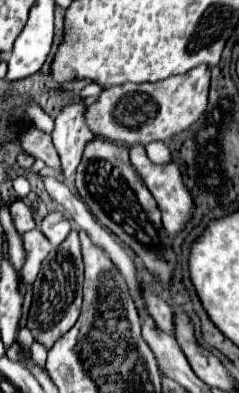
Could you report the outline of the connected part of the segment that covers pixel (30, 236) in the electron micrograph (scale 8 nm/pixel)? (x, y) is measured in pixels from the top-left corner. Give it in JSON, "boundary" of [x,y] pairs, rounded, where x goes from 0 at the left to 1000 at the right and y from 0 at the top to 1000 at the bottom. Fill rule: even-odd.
{"boundary":[[[155,580],[130,590],[105,590],[96,611],[105,611],[105,636],[121,641],[121,651],[113,651],[105,682],[88,687],[88,707],[105,712],[105,723],[138,723],[138,712],[155,707],[172,687],[172,667],[213,641],[213,616]]]}

